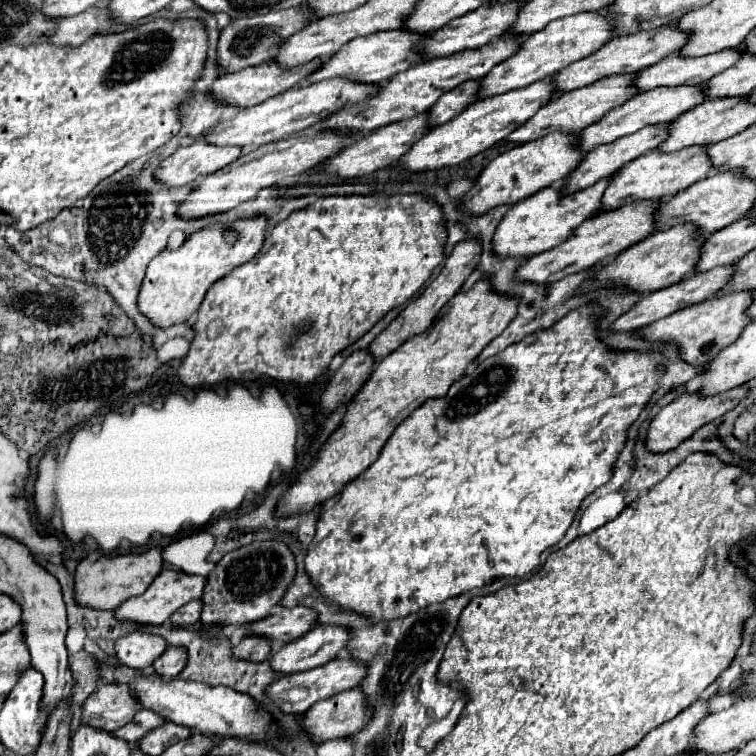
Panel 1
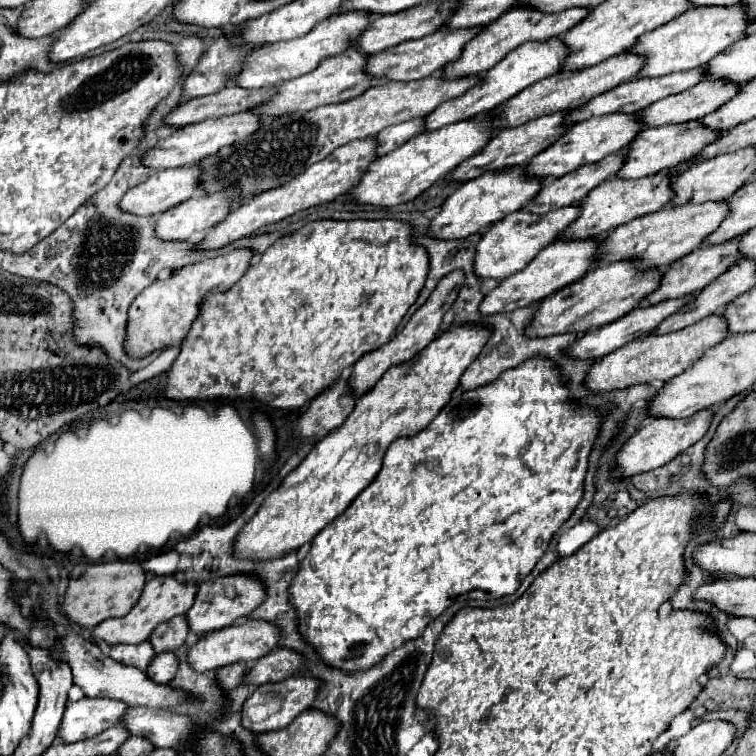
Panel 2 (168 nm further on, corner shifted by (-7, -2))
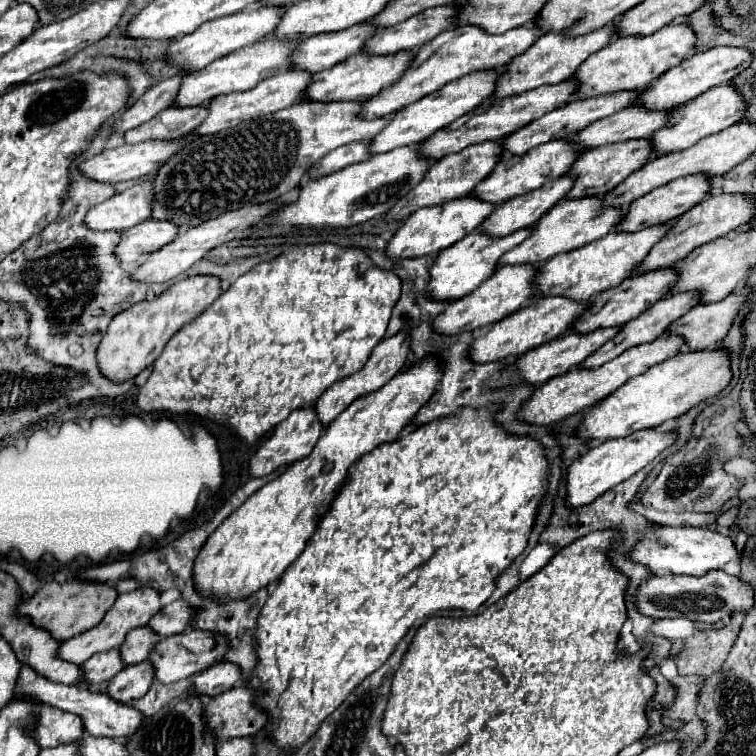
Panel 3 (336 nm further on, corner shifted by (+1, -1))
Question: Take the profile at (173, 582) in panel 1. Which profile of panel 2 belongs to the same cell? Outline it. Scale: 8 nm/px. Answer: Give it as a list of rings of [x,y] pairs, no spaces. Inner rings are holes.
[[[153,577],[145,583],[141,599],[137,601],[137,605],[129,611],[129,615],[121,617],[121,619],[107,619],[105,623],[99,623],[93,631],[91,631],[91,641],[99,643],[105,641],[107,645],[137,645],[147,641],[149,633],[163,621],[169,621],[177,615],[185,615],[185,611],[193,605],[193,595],[195,595],[197,587],[193,583],[179,583],[175,581],[175,577]]]

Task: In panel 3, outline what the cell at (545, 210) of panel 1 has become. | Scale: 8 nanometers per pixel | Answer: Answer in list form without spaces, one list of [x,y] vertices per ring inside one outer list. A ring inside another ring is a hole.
[[[527,226],[527,228],[515,230],[513,234],[493,238],[493,236],[489,236],[481,230],[475,230],[473,234],[465,236],[457,244],[441,250],[435,258],[433,268],[431,268],[431,282],[427,286],[429,296],[431,298],[441,298],[441,300],[457,300],[457,298],[467,296],[469,292],[473,292],[477,286],[487,282],[497,272],[497,268],[499,268],[497,262],[501,260],[501,254],[505,254],[507,250],[521,244],[531,232],[533,232],[533,228]]]

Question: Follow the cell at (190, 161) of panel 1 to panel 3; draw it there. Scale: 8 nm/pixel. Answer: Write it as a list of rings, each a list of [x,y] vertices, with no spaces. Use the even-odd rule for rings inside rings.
[[[143,180],[109,200],[93,206],[85,224],[93,230],[129,230],[153,212],[153,182]]]

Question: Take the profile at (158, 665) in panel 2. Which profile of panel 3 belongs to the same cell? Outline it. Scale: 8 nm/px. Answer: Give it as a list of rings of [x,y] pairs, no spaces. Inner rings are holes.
[[[149,660],[125,666],[113,680],[109,680],[107,694],[119,702],[131,702],[133,698],[141,698],[153,680],[153,664]]]

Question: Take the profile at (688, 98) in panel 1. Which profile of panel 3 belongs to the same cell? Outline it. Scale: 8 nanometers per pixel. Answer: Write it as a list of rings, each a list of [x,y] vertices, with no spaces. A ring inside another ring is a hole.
[[[557,138],[557,142],[545,142],[533,150],[529,150],[529,154],[507,154],[499,166],[481,182],[475,186],[473,194],[481,200],[493,202],[493,204],[501,204],[513,196],[531,192],[539,186],[543,186],[545,182],[553,180],[553,178],[561,178],[563,174],[567,174],[573,166],[573,162],[583,154],[585,150],[573,150],[573,146],[569,146],[569,142],[565,142],[563,138]]]

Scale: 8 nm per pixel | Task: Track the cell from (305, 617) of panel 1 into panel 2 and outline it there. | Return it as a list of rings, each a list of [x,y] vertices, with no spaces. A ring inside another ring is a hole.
[[[245,619],[229,627],[223,627],[219,631],[211,631],[203,635],[193,647],[187,649],[187,663],[197,673],[217,671],[233,663],[251,663],[253,659],[261,659],[261,655],[267,655],[269,651],[273,651],[277,647],[277,641],[279,641],[279,629],[269,627],[269,623]]]

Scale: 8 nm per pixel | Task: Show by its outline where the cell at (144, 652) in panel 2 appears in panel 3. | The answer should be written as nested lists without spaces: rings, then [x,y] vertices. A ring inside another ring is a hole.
[[[107,650],[107,652],[95,654],[93,658],[89,658],[89,662],[83,664],[85,678],[93,684],[95,682],[97,684],[109,682],[123,668],[125,668],[125,662],[121,662],[121,652],[119,650]]]

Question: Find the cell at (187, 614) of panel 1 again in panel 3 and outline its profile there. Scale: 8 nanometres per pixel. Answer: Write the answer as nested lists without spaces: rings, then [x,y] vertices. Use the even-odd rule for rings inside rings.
[[[149,626],[145,628],[135,628],[127,634],[125,642],[121,644],[121,658],[125,664],[137,664],[147,660],[149,650],[153,650],[153,646],[157,644],[157,640],[161,640],[161,636],[153,630],[149,630]]]

